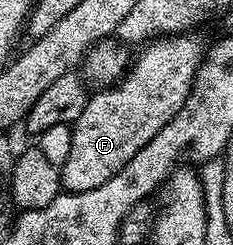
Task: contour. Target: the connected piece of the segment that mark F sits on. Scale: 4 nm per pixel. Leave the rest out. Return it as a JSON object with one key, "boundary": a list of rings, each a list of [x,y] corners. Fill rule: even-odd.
{"boundary":[[[195,34],[164,35],[158,42],[151,42],[139,57],[130,61],[125,75],[118,82],[92,91],[81,116],[71,125],[73,146],[69,149],[69,158],[65,158],[61,169],[61,184],[68,192],[97,190],[113,178],[148,142],[173,119],[177,110],[185,106],[199,64],[203,60],[205,44]]]}

